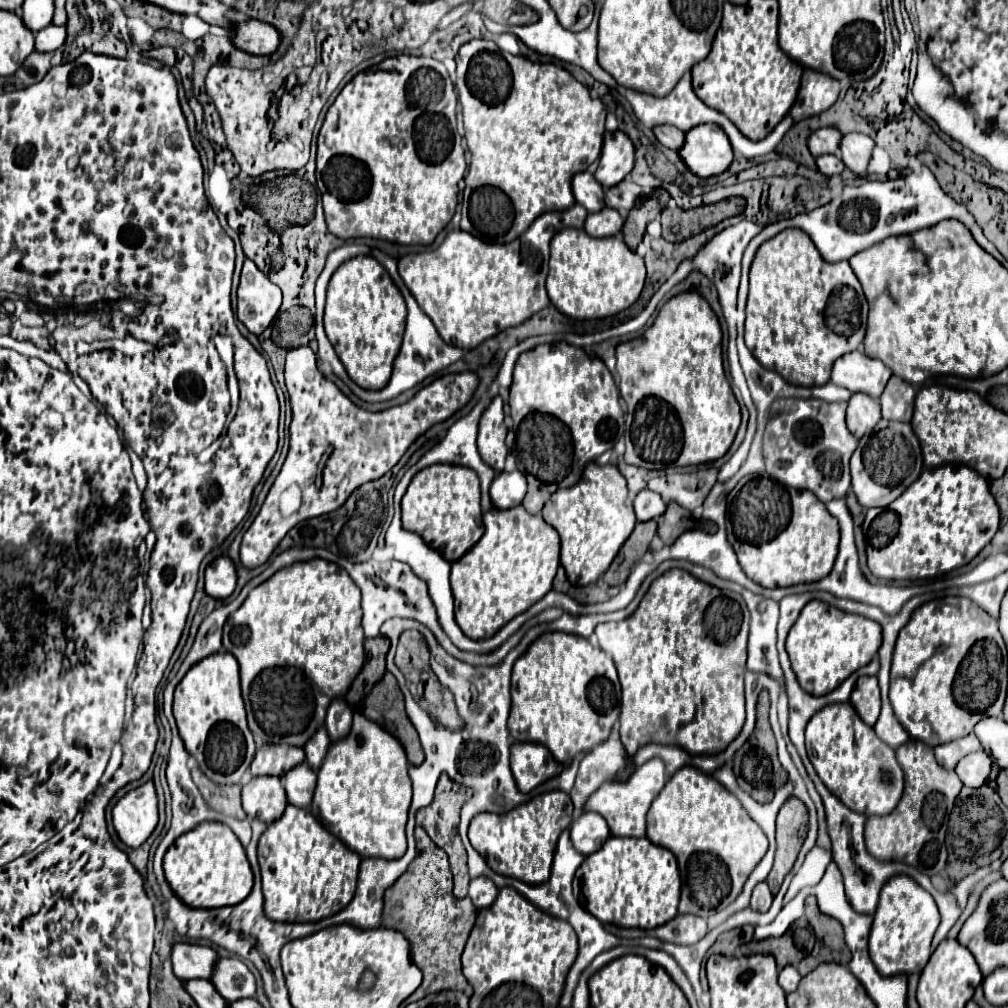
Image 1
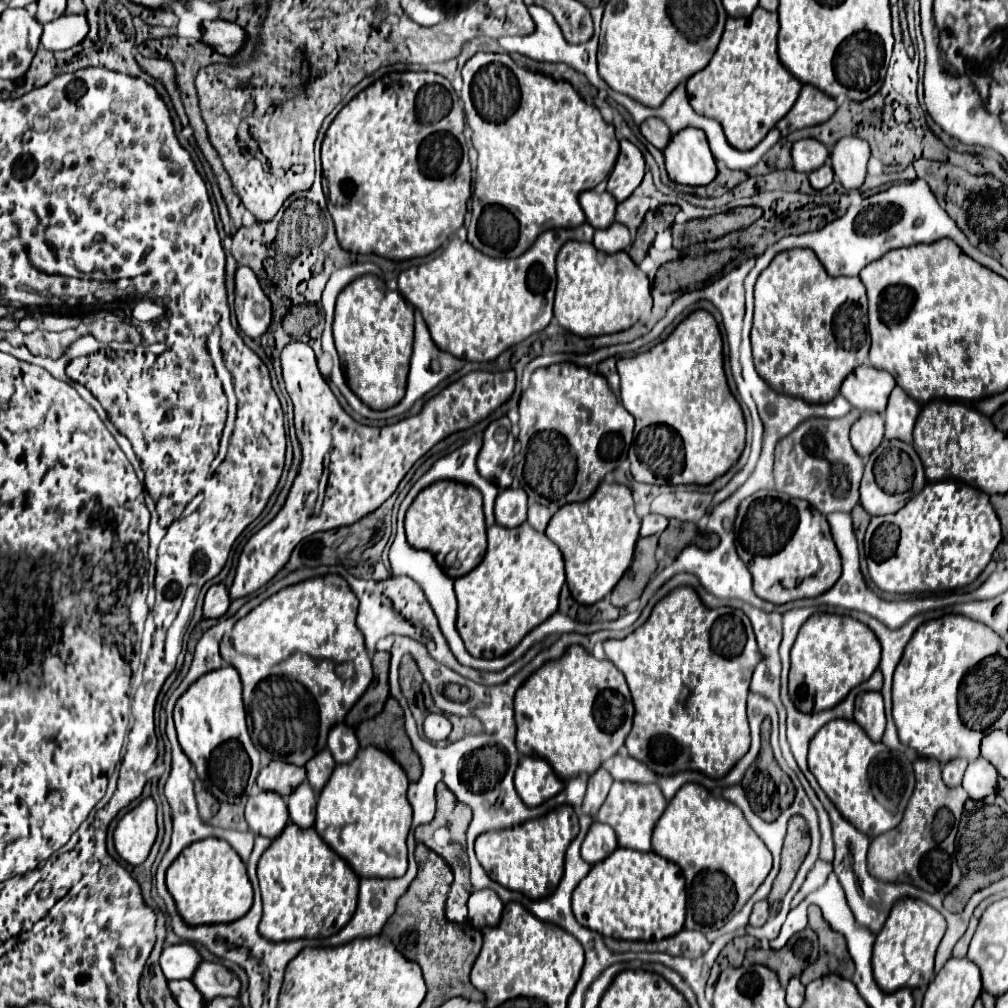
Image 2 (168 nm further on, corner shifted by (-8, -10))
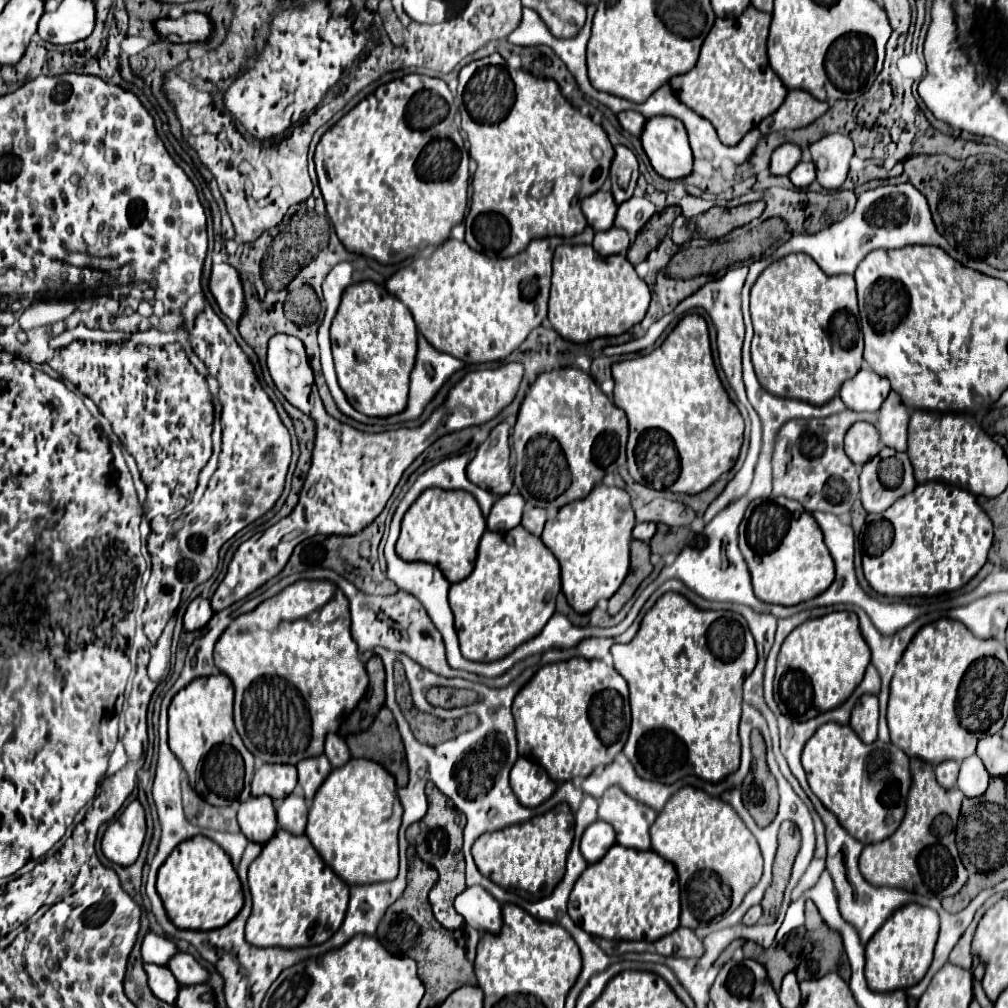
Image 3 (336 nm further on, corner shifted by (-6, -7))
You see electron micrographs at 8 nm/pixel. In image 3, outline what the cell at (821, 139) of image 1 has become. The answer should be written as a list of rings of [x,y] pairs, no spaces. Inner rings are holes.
[[[786,143],[780,145],[772,157],[770,157],[770,173],[772,175],[788,175],[790,169],[796,165],[796,161],[800,161],[800,147]]]

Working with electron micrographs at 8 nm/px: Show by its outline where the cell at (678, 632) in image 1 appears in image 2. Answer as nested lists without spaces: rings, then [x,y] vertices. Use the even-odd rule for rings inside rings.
[[[674,588],[652,610],[644,626],[622,640],[604,642],[606,658],[626,676],[634,700],[634,724],[626,738],[632,758],[648,764],[656,774],[698,770],[710,778],[722,778],[750,748],[746,698],[752,672],[760,660],[752,624],[736,608],[706,608],[694,588]]]

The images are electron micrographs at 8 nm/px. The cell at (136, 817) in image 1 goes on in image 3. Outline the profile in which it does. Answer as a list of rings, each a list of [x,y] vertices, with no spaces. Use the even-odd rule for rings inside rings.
[[[132,801],[120,817],[106,829],[102,837],[102,853],[116,865],[128,867],[138,859],[142,841],[146,835],[144,807]]]

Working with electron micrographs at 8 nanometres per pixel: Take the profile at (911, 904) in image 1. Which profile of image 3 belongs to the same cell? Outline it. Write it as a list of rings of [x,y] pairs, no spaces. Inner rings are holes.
[[[910,903],[900,907],[868,941],[866,945],[866,983],[876,993],[908,989],[916,985],[932,963],[934,945],[938,939],[938,913],[930,907]]]

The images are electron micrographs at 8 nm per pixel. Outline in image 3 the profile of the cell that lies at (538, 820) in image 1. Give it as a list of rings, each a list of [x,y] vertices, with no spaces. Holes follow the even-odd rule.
[[[560,803],[548,813],[532,817],[528,823],[510,825],[494,833],[480,835],[472,845],[472,857],[480,873],[502,889],[514,891],[528,901],[540,901],[548,897],[564,877],[572,837],[574,815],[566,803]]]

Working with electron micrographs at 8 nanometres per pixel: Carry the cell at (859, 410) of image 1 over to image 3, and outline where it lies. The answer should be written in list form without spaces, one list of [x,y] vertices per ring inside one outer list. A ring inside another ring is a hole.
[[[858,421],[852,425],[844,439],[844,451],[854,465],[864,465],[880,451],[880,437],[872,423]]]

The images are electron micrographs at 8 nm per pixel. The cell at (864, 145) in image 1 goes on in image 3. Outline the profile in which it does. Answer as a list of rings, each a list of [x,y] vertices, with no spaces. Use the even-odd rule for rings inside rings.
[[[832,133],[812,143],[810,155],[816,165],[816,181],[824,189],[838,189],[848,175],[848,163],[854,155],[854,143],[842,133]]]

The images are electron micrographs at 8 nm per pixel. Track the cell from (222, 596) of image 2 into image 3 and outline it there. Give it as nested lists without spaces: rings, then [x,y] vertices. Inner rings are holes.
[[[206,597],[194,599],[184,613],[184,631],[202,629],[210,621],[210,617],[212,617],[210,599],[206,599]]]

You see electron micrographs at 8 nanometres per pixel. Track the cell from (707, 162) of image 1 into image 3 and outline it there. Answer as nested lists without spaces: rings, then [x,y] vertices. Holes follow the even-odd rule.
[[[650,117],[640,133],[640,143],[654,171],[664,179],[682,179],[692,171],[692,151],[680,119]]]

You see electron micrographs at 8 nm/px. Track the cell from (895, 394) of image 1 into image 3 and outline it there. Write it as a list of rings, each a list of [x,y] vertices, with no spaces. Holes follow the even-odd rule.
[[[890,393],[878,411],[880,441],[896,451],[906,451],[906,429],[910,421],[908,407],[900,401],[898,393]]]

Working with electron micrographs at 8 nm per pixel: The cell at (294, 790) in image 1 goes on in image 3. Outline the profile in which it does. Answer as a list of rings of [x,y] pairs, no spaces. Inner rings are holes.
[[[300,793],[288,795],[282,805],[276,809],[278,825],[294,835],[302,835],[306,829],[306,817],[308,817],[308,807],[306,801]]]

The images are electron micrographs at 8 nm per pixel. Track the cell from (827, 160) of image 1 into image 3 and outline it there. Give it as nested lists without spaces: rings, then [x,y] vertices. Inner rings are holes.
[[[800,161],[790,173],[788,173],[788,179],[794,183],[794,187],[808,187],[812,181],[814,181],[816,173],[814,173],[814,165],[812,161]]]

